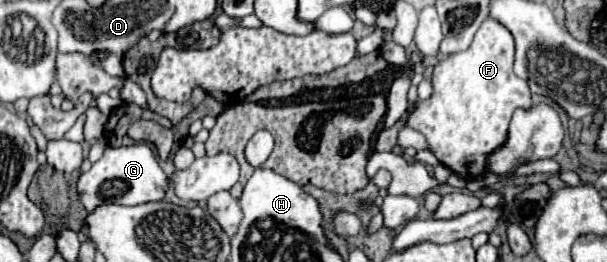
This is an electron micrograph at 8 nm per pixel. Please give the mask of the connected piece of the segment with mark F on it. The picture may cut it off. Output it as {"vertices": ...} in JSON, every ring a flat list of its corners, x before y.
{"vertices":[[495,19,483,21,479,31,475,33,473,43,467,51,447,55,433,69,433,95,427,101,417,101,413,111,407,115,407,125,425,135,429,143,429,151,447,165,457,177,465,181,473,181,487,171,489,155,505,145,509,123,515,109,531,109,531,93,527,81,519,79,513,73,515,59,515,41,507,27,503,27]]}

